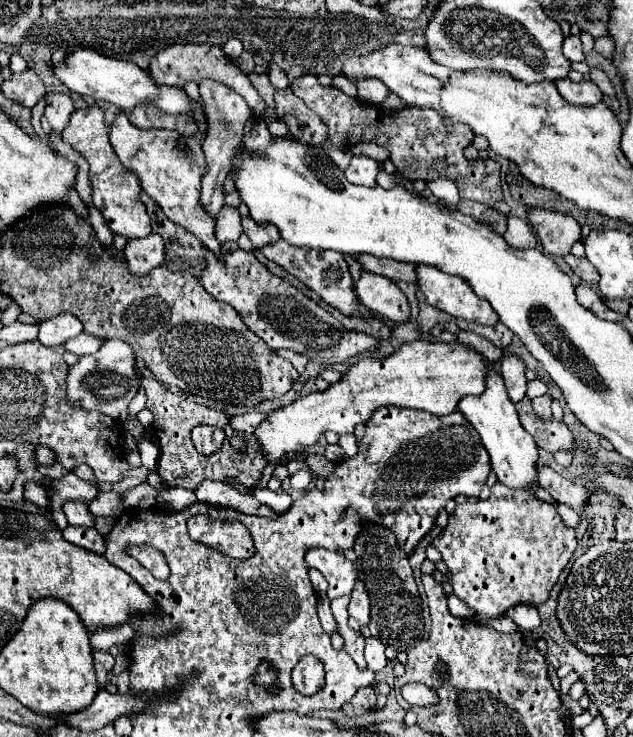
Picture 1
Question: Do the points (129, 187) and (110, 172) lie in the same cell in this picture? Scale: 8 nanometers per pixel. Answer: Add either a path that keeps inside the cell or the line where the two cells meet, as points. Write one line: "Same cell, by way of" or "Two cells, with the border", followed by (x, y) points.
Same cell, by way of (121, 176)

